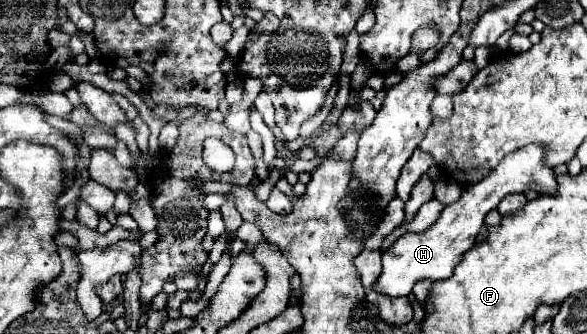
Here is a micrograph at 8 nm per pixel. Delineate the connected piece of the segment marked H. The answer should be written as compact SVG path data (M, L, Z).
M530 144L526 148L508 154L484 180L464 188L462 198L458 202L444 206L440 218L428 230L402 234L388 250L382 252L384 270L372 288L390 298L398 298L398 296L408 296L414 284L424 278L430 278L432 282L450 278L462 256L476 244L476 236L484 224L484 216L490 210L494 210L506 194L526 192L526 190L536 190L540 194L556 192L558 182L556 176L552 176L552 170L544 166L544 154L546 150L538 144Z

